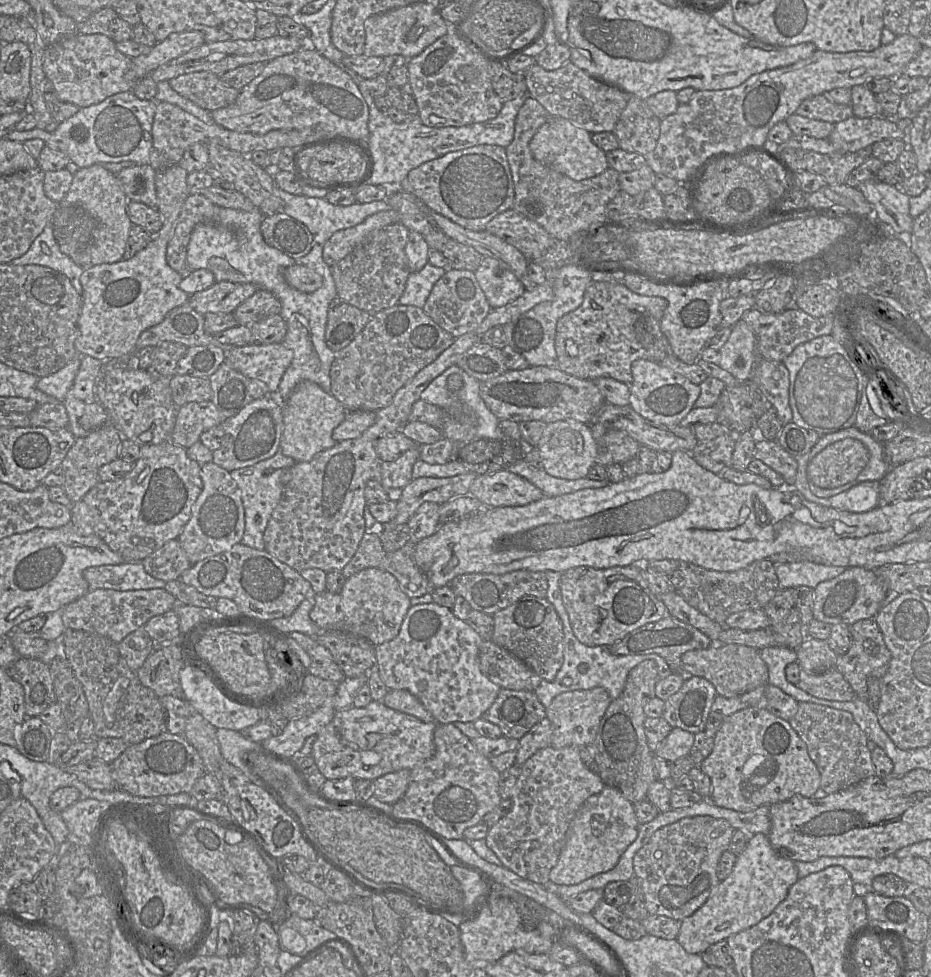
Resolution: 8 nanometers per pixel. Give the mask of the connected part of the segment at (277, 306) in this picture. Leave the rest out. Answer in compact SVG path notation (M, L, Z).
M257 290L233 312L238 325L250 327L257 321L281 311L281 303L267 290Z

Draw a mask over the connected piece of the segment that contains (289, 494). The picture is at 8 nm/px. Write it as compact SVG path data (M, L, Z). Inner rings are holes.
M468 332L456 338L449 348L401 387L388 406L376 411L375 422L360 437L337 442L333 447L321 451L309 461L296 462L291 467L292 479L285 486L281 500L265 529L264 550L298 572L309 568L318 568L326 573L333 570L342 571L356 553L365 533L364 509L367 503L364 490L366 483L371 479L380 481L383 461L376 452L376 441L387 434L402 431L409 421L412 406L420 399L421 393L437 376L456 364L467 350L478 344L480 337L476 332Z

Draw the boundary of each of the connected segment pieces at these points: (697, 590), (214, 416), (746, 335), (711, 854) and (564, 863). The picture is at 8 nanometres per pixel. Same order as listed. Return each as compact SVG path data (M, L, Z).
M768 559L732 572L707 570L689 562L679 562L679 571L684 579L676 591L690 606L721 625L731 614L763 609L781 590L775 565Z
M210 401L190 402L177 409L170 440L185 449L200 441L204 431L223 423L223 417Z
M740 319L729 339L719 350L718 365L731 373L739 382L751 379L758 361L757 340L750 326Z
M710 816L683 818L657 830L633 859L634 876L642 887L648 913L678 921L694 914L720 884L718 863L734 832L726 820Z
M605 785L600 793L586 799L575 814L567 829L565 843L557 864L549 873L550 881L559 885L576 885L597 874L613 869L618 863L620 856L637 838L639 825L633 804L618 789Z

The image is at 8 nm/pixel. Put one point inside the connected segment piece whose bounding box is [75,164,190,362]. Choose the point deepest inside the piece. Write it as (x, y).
(120, 300)

